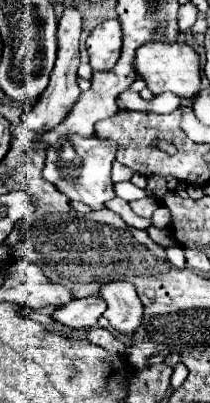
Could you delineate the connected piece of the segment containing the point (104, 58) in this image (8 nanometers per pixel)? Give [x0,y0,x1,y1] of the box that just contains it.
[87,19,121,71]

